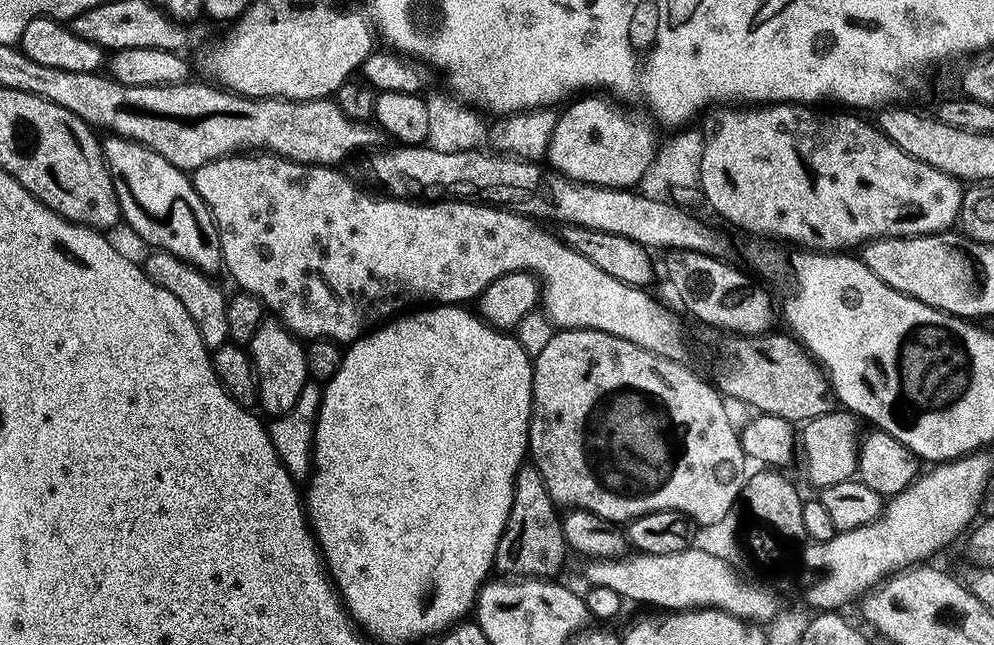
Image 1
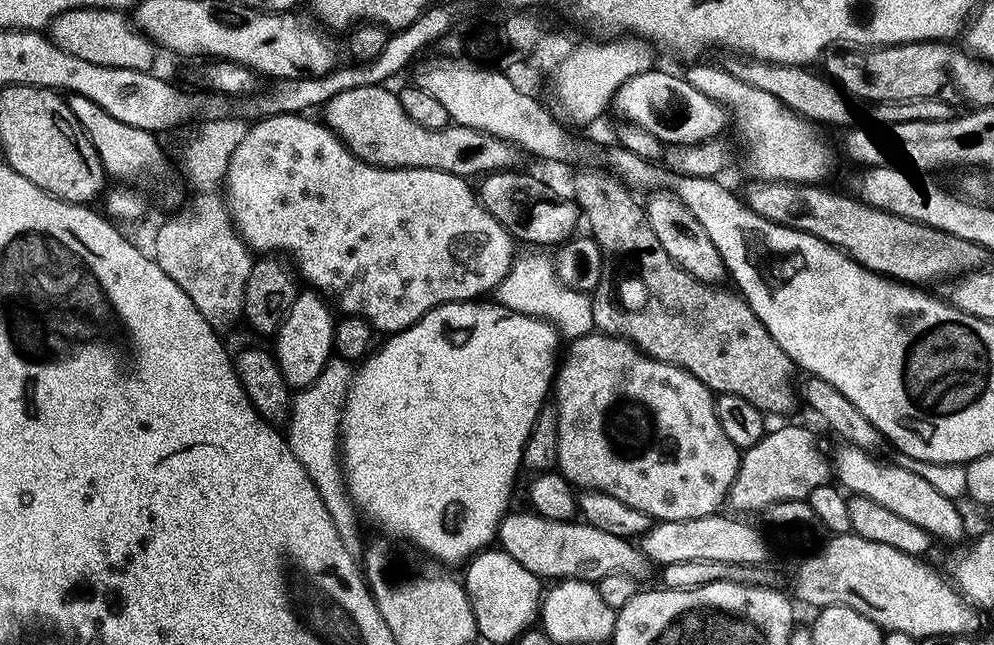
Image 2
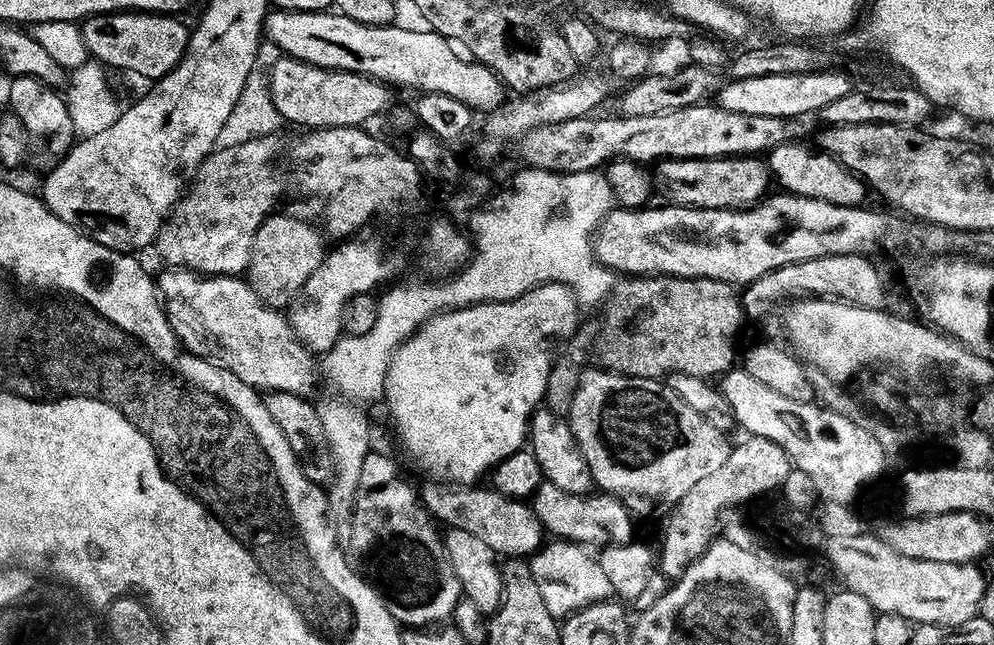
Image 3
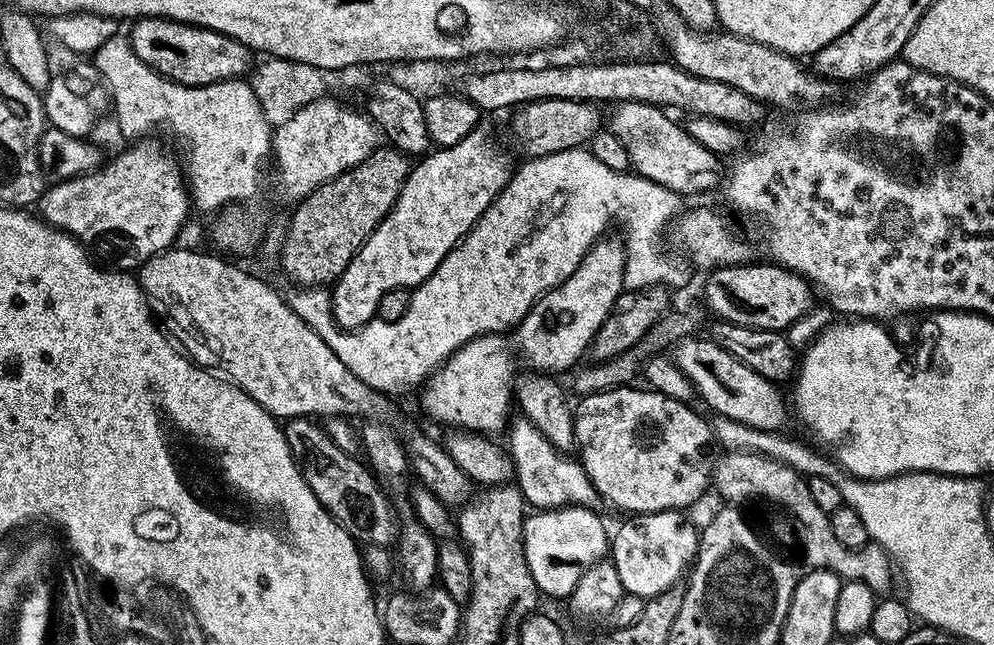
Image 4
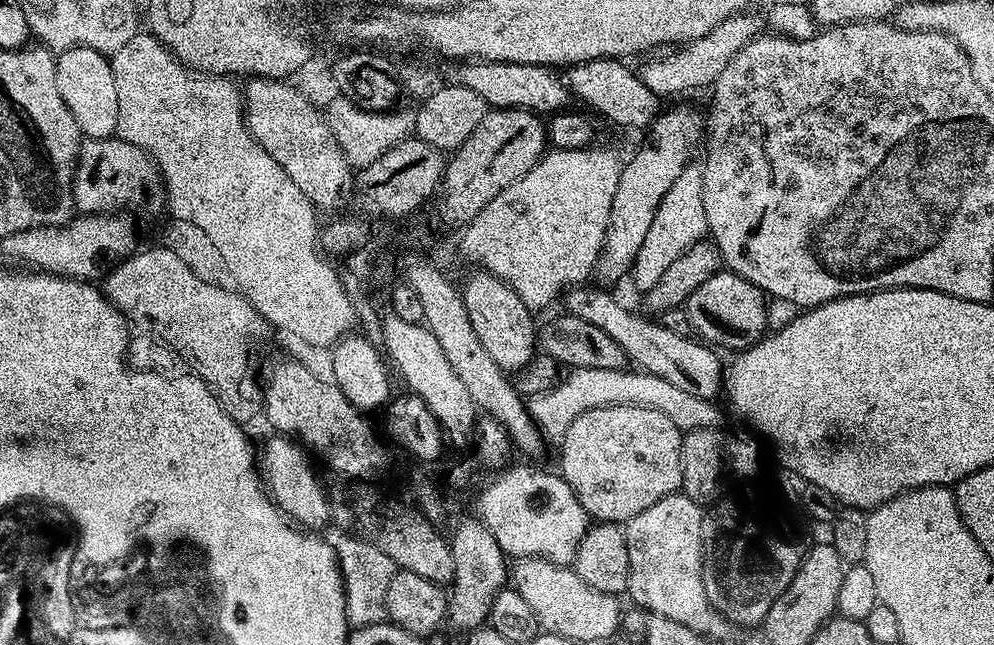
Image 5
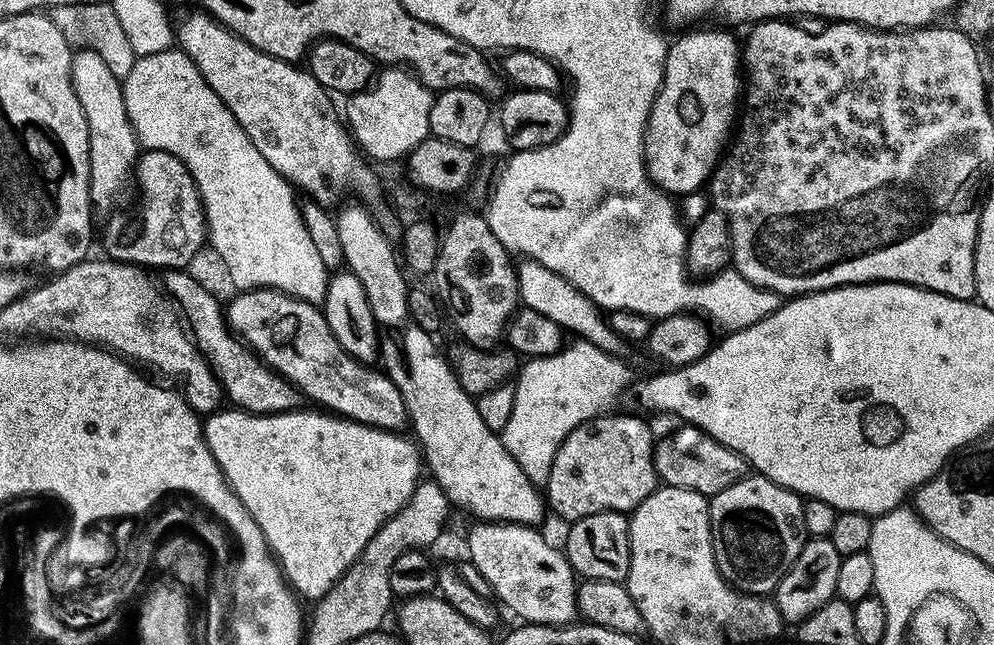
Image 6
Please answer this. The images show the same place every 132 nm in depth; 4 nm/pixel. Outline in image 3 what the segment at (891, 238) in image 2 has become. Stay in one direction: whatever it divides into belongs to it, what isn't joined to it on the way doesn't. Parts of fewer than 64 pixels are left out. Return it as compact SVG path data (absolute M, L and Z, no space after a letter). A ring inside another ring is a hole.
M723 156L709 160L665 160L659 165L675 203L689 208L746 208L765 199L768 165L754 156Z

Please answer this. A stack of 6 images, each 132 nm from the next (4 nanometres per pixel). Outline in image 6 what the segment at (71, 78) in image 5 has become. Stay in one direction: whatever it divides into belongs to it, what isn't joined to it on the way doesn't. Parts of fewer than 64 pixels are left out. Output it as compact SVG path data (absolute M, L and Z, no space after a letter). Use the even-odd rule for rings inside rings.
M80 50L73 55L72 89L78 94L78 102L82 102L82 114L86 114L90 138L90 194L97 209L108 208L115 202L116 195L133 175L138 155L136 134L127 116L123 88L121 77L112 73L97 52Z

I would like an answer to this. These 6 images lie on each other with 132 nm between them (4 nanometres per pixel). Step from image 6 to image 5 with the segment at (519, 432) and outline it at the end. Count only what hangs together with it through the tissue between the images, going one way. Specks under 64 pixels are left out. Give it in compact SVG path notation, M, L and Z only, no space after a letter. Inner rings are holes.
M575 367L556 388L546 393L533 393L528 399L529 410L540 431L547 439L558 440L570 426L571 419L593 406L638 405L658 410L673 419L685 432L709 431L721 427L722 414L718 406L711 406L697 397L675 388L648 371L625 374L611 370L586 370Z

